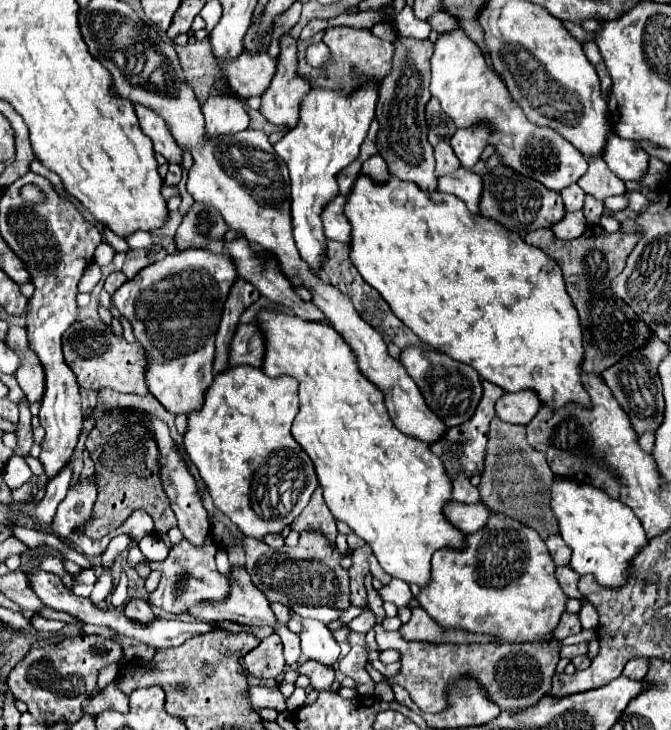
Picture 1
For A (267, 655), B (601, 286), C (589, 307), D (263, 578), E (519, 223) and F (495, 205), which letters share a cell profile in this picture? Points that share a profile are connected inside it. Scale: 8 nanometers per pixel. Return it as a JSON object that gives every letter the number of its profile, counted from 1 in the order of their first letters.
{"A":1,"B":2,"C":2,"D":3,"E":4,"F":4}

